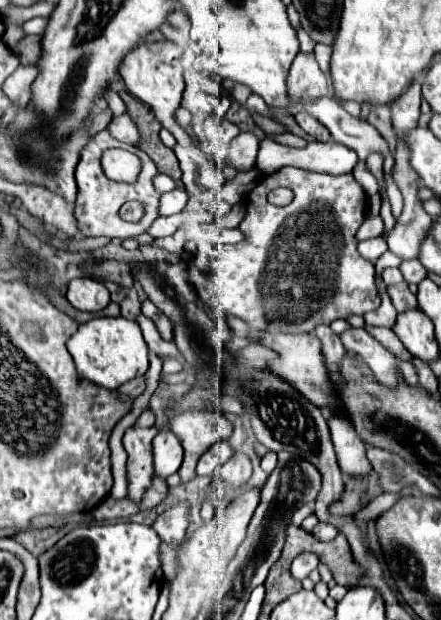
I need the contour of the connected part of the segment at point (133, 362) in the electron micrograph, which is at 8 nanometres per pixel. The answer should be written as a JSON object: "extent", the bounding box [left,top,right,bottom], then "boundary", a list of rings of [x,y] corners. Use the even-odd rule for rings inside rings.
{"extent":[67,317,149,389],"boundary":[[[97,317],[81,323],[73,337],[69,337],[67,351],[75,361],[77,373],[105,389],[117,389],[119,385],[145,375],[149,369],[147,343],[143,341],[141,329],[135,321],[125,317]]]}

